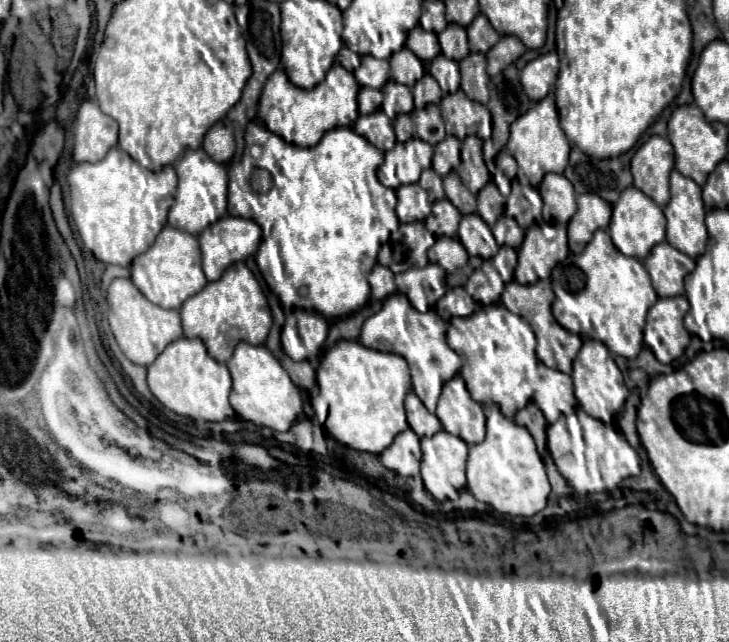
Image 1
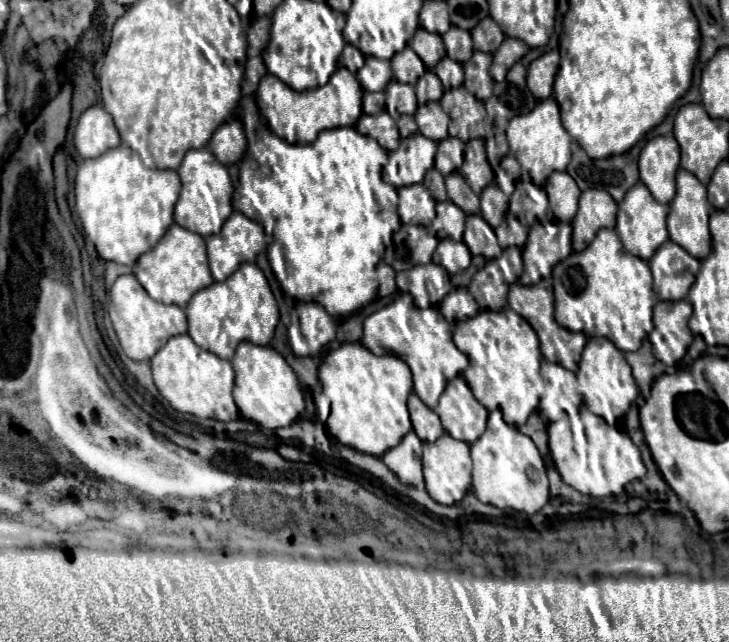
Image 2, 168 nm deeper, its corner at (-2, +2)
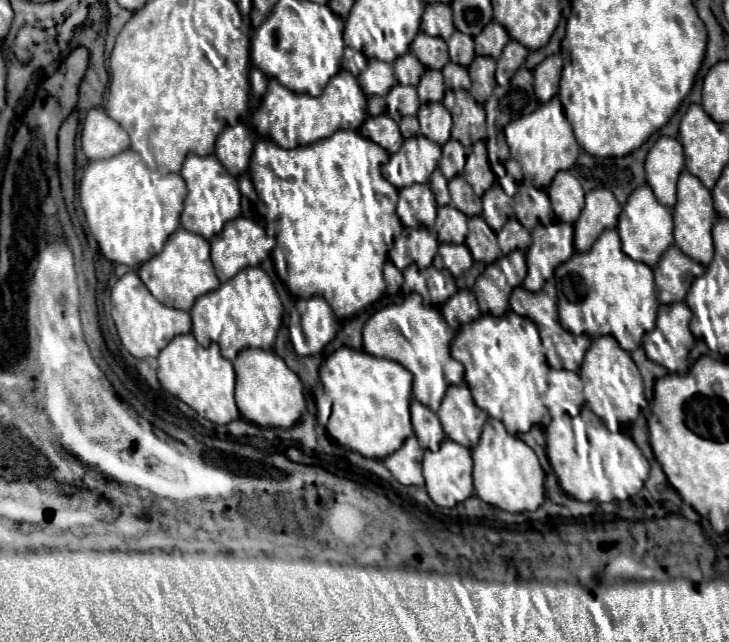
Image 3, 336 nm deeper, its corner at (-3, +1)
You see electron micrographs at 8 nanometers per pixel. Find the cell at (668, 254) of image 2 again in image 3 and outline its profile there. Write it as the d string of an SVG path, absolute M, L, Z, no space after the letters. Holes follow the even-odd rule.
M671 245L659 259L655 273L655 289L661 303L683 301L693 279L703 275L705 267L689 259L679 247Z

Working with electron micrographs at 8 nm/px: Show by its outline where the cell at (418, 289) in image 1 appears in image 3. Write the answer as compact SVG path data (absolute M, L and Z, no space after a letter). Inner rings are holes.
M411 265L403 271L403 279L402 293L408 295L415 292L423 295L427 306L441 305L447 297L451 297L457 291L451 273L434 266L420 270Z

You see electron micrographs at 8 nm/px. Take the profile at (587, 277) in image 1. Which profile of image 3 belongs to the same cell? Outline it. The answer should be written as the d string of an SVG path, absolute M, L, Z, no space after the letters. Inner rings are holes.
M605 229L589 251L575 253L569 261L561 263L555 269L555 285L559 291L559 321L567 331L573 331L577 335L585 333L589 337L613 335L625 351L635 351L641 345L645 333L655 329L659 301L655 295L653 271L645 263L637 263L623 253L615 229Z

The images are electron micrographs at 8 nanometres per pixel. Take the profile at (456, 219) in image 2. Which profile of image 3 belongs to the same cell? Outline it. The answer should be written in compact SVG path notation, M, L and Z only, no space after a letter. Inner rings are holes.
M439 207L434 225L440 243L463 244L467 235L467 215L455 207Z

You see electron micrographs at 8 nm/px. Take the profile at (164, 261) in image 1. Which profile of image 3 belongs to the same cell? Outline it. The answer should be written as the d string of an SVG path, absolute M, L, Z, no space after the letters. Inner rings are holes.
M179 227L167 239L163 251L159 255L155 255L153 259L145 261L137 269L137 273L139 273L141 281L145 283L145 287L151 291L151 295L159 303L173 307L173 309L183 309L183 311L189 311L197 297L219 287L219 279L213 271L211 257L209 257L209 241L197 233L185 231L183 227Z

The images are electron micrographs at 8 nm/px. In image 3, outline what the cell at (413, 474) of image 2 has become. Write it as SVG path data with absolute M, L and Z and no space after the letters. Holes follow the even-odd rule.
M411 435L393 455L383 459L383 465L391 471L391 475L401 485L425 485L421 475L421 459L423 449L419 447L419 441L415 435Z

